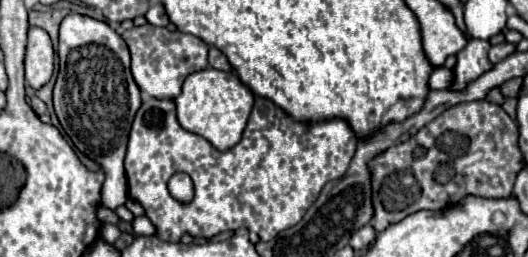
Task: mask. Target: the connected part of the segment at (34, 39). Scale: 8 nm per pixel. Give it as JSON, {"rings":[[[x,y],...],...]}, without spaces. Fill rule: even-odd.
{"rings":[[[42,28],[28,30],[28,48],[26,48],[26,82],[38,90],[42,88],[54,72],[54,48],[50,36]]]}

